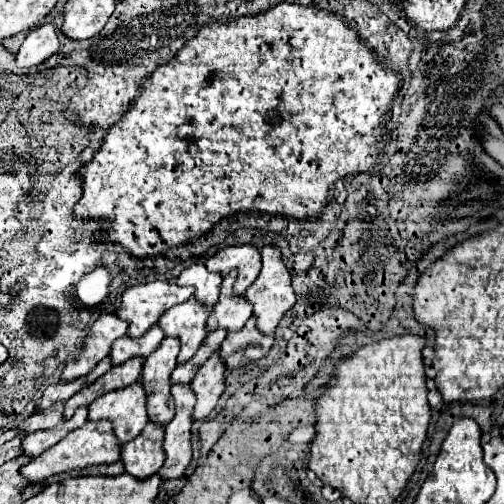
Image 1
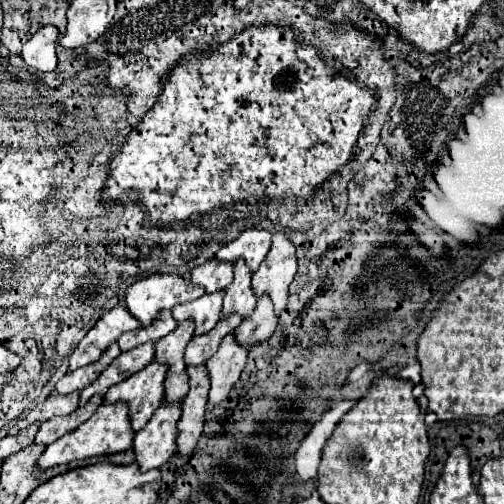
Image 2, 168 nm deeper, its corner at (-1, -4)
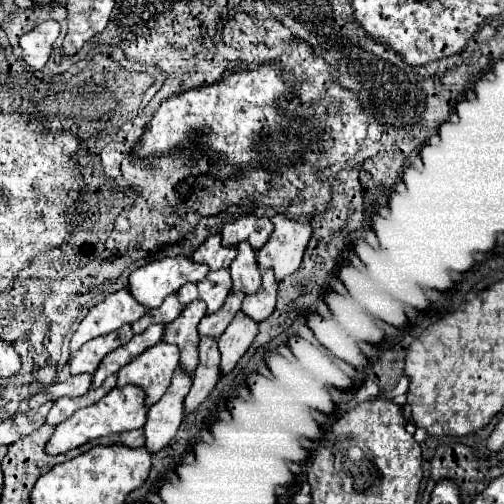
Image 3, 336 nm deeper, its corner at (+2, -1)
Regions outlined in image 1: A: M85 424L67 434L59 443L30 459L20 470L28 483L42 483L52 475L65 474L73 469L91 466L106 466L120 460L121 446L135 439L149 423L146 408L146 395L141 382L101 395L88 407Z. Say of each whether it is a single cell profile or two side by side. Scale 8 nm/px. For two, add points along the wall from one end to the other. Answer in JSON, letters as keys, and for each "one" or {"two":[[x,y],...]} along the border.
{"A":{"two":[[88,421],[106,419],[111,424],[114,437],[120,446]]}}

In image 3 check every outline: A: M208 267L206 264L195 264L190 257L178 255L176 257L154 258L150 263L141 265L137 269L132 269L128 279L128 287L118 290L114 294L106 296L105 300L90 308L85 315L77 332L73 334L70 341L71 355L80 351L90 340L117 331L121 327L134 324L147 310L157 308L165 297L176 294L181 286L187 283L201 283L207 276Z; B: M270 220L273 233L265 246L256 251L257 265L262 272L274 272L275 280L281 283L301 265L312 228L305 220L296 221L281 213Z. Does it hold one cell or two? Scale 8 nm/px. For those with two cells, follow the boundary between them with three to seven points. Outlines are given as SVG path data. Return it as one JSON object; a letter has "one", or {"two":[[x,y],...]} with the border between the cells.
{"A":{"two":[[127,288],[128,292],[147,309]]},"B":"one"}

